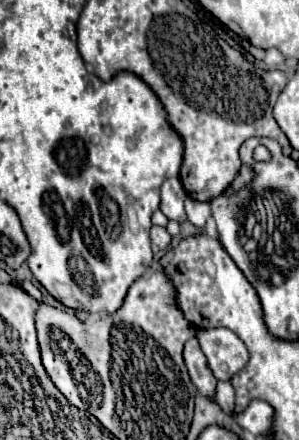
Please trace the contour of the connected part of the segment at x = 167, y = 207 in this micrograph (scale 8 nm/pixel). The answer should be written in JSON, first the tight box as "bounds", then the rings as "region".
{"bounds":[160,177,186,223],"region":[[[172,177],[172,179],[166,179],[164,185],[162,185],[162,201],[160,201],[160,209],[162,213],[168,217],[168,219],[174,219],[174,221],[180,221],[184,223],[186,221],[186,213],[184,213],[184,201],[186,201],[186,191],[180,183],[178,177]]]}

